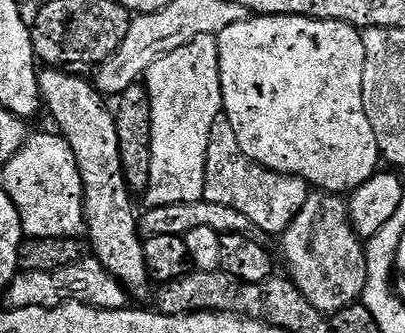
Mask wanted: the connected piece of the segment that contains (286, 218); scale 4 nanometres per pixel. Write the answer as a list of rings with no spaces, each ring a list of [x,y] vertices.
[[[225,115],[219,116],[209,131],[209,151],[205,159],[205,191],[203,200],[209,203],[221,203],[221,207],[233,207],[233,211],[241,211],[249,223],[261,230],[265,235],[282,235],[297,219],[297,211],[305,207],[305,199],[309,186],[302,177],[294,177],[291,173],[278,173],[257,164],[245,151],[241,151],[241,143],[237,143],[237,134],[233,132],[233,123]]]

